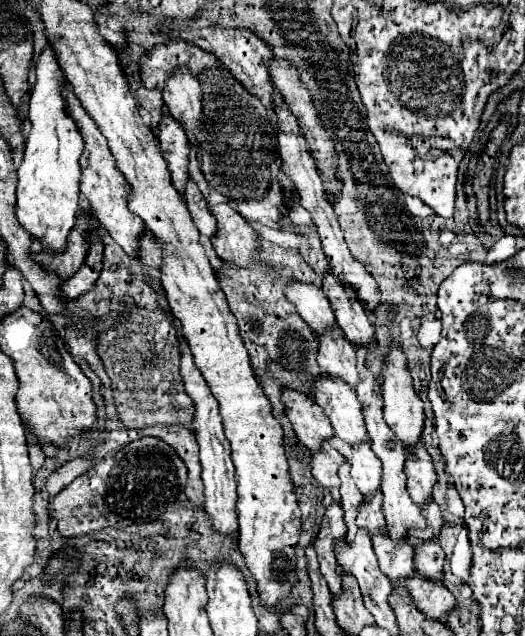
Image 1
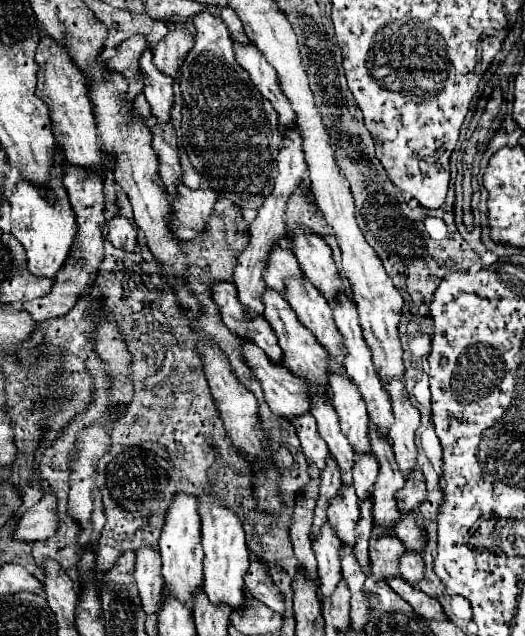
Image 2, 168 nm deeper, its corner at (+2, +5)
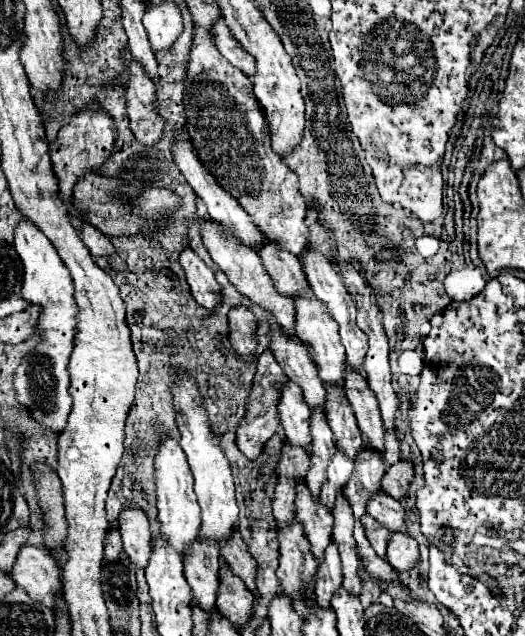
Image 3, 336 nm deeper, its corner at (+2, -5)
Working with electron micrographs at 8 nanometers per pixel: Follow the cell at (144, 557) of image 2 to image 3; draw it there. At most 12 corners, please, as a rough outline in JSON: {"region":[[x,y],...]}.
{"region":[[126,508],[120,516],[124,552],[144,570],[152,554],[146,514]]}

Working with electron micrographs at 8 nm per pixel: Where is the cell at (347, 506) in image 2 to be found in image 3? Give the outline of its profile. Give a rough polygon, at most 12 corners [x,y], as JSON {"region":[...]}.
{"region":[[336,452],[322,486],[320,502],[334,510],[336,496],[344,490],[352,462]]}

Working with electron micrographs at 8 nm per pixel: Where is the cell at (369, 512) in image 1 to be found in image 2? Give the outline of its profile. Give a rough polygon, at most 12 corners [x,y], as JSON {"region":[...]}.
{"region":[[354,454],[352,478],[360,500],[364,500],[378,476],[372,454]]}

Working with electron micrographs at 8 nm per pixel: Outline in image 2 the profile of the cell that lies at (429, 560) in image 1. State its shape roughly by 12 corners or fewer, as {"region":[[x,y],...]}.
{"region":[[400,514],[394,534],[404,548],[422,552],[426,546],[418,514]]}

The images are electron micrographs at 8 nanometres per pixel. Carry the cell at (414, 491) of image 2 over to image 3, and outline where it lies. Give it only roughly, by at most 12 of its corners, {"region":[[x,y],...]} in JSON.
{"region":[[410,460],[390,466],[382,478],[384,494],[402,500],[414,480]]}

